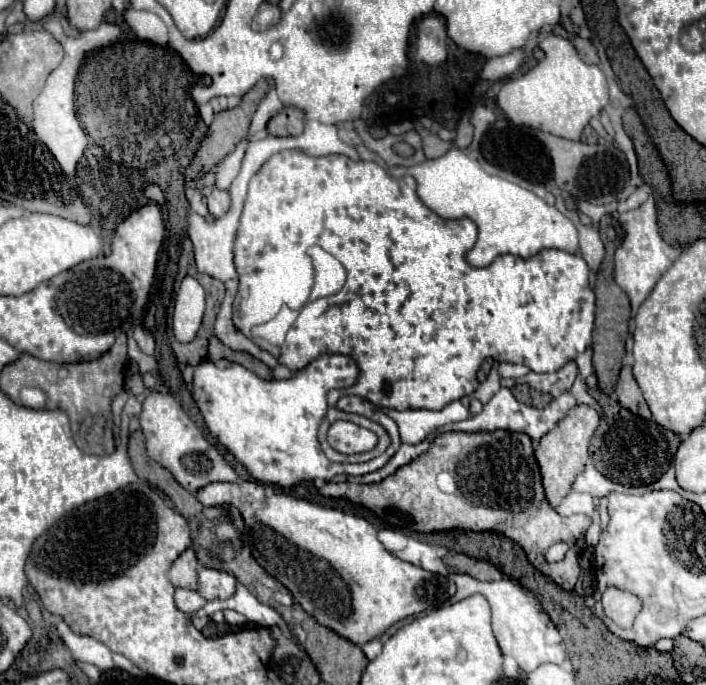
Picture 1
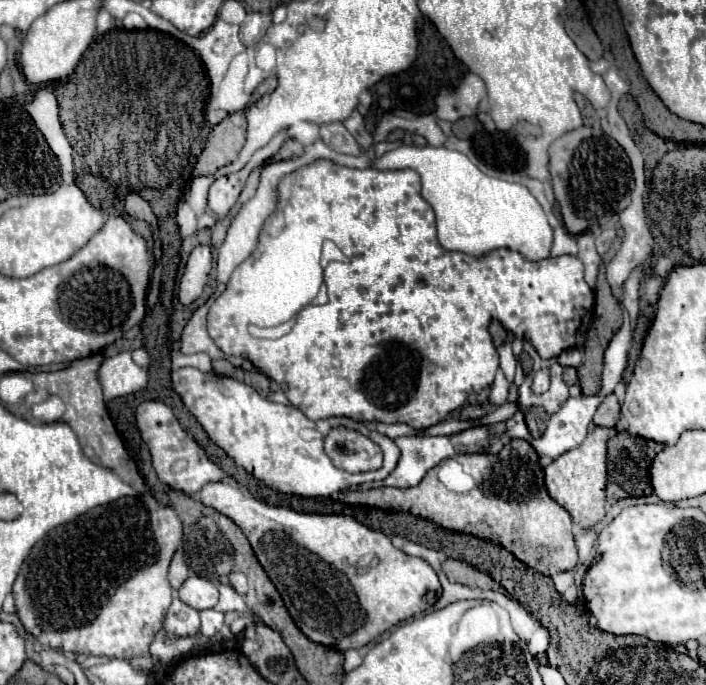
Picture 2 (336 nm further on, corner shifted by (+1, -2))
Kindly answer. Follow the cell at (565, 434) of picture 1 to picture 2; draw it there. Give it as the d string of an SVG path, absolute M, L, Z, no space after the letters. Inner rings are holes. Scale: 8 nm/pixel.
M591 427L585 441L557 457L551 465L545 467L545 485L551 495L561 507L569 511L573 521L577 521L583 527L591 527L605 515L605 481L607 481L607 439L613 437L617 431L615 428Z

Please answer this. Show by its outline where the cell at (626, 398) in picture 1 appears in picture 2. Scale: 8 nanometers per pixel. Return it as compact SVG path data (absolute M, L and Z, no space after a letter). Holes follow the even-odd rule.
M611 393L599 405L599 409L597 409L595 417L593 417L593 423L601 425L601 427L615 427L617 417L619 417L619 399L617 399L615 393Z

